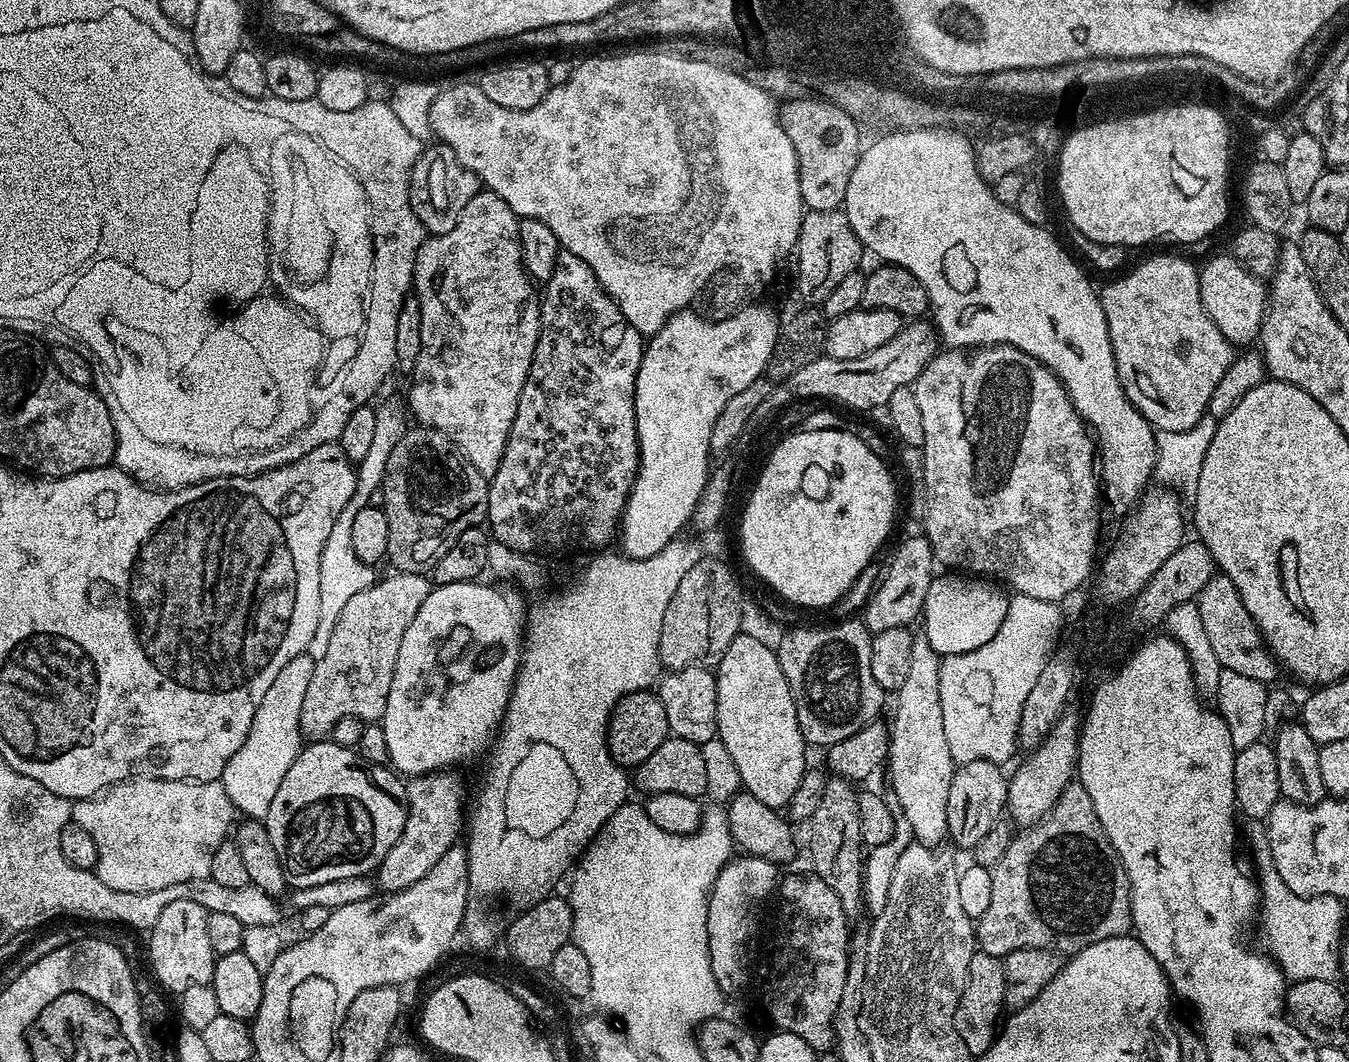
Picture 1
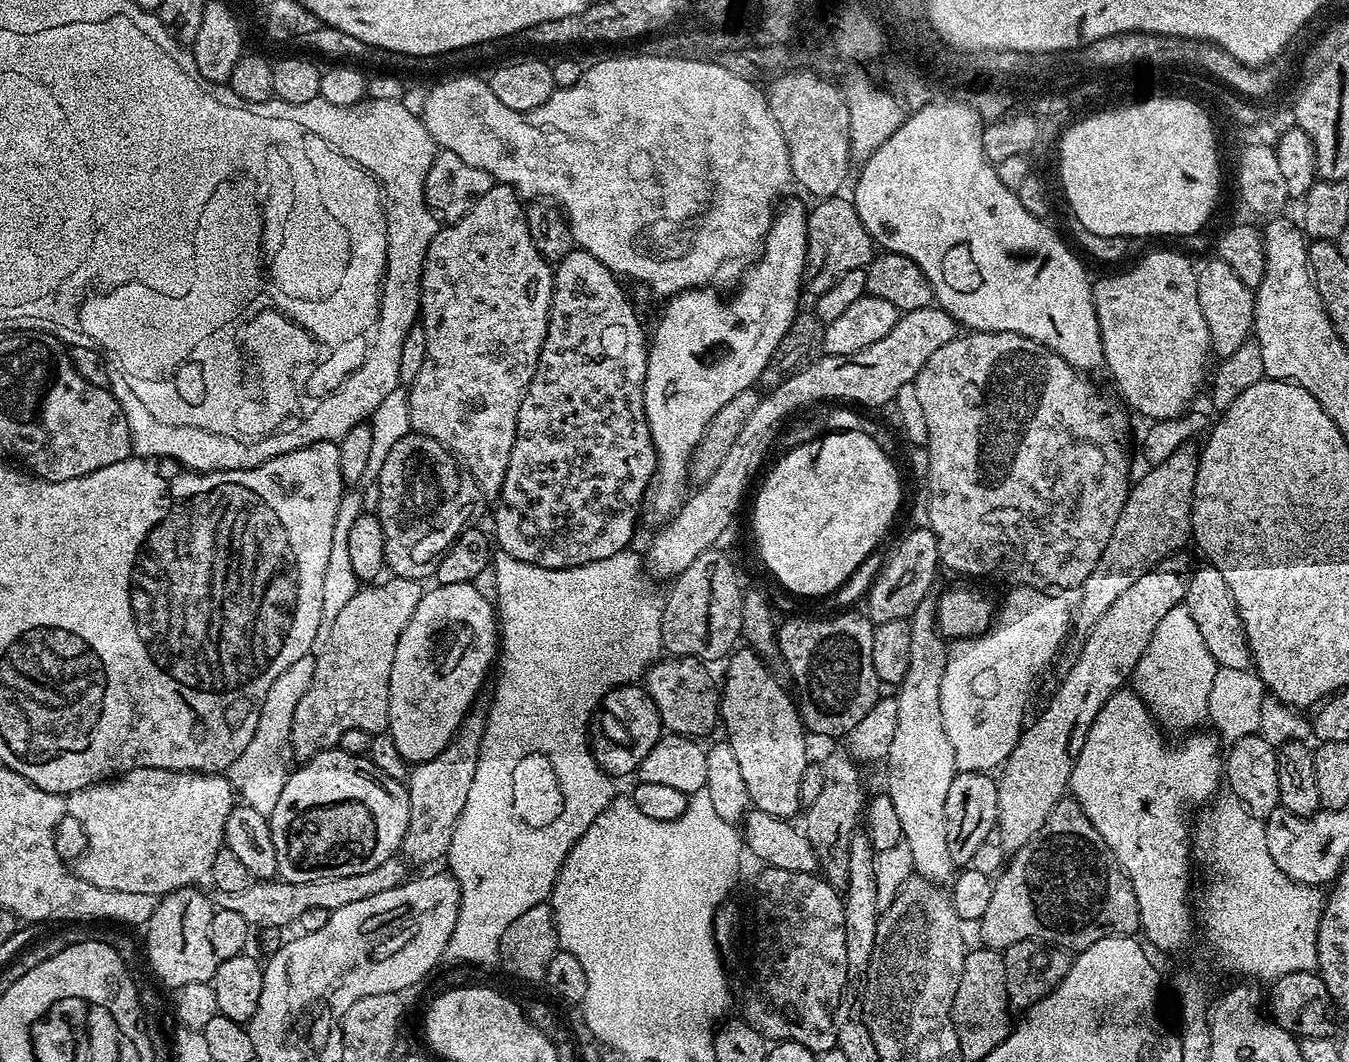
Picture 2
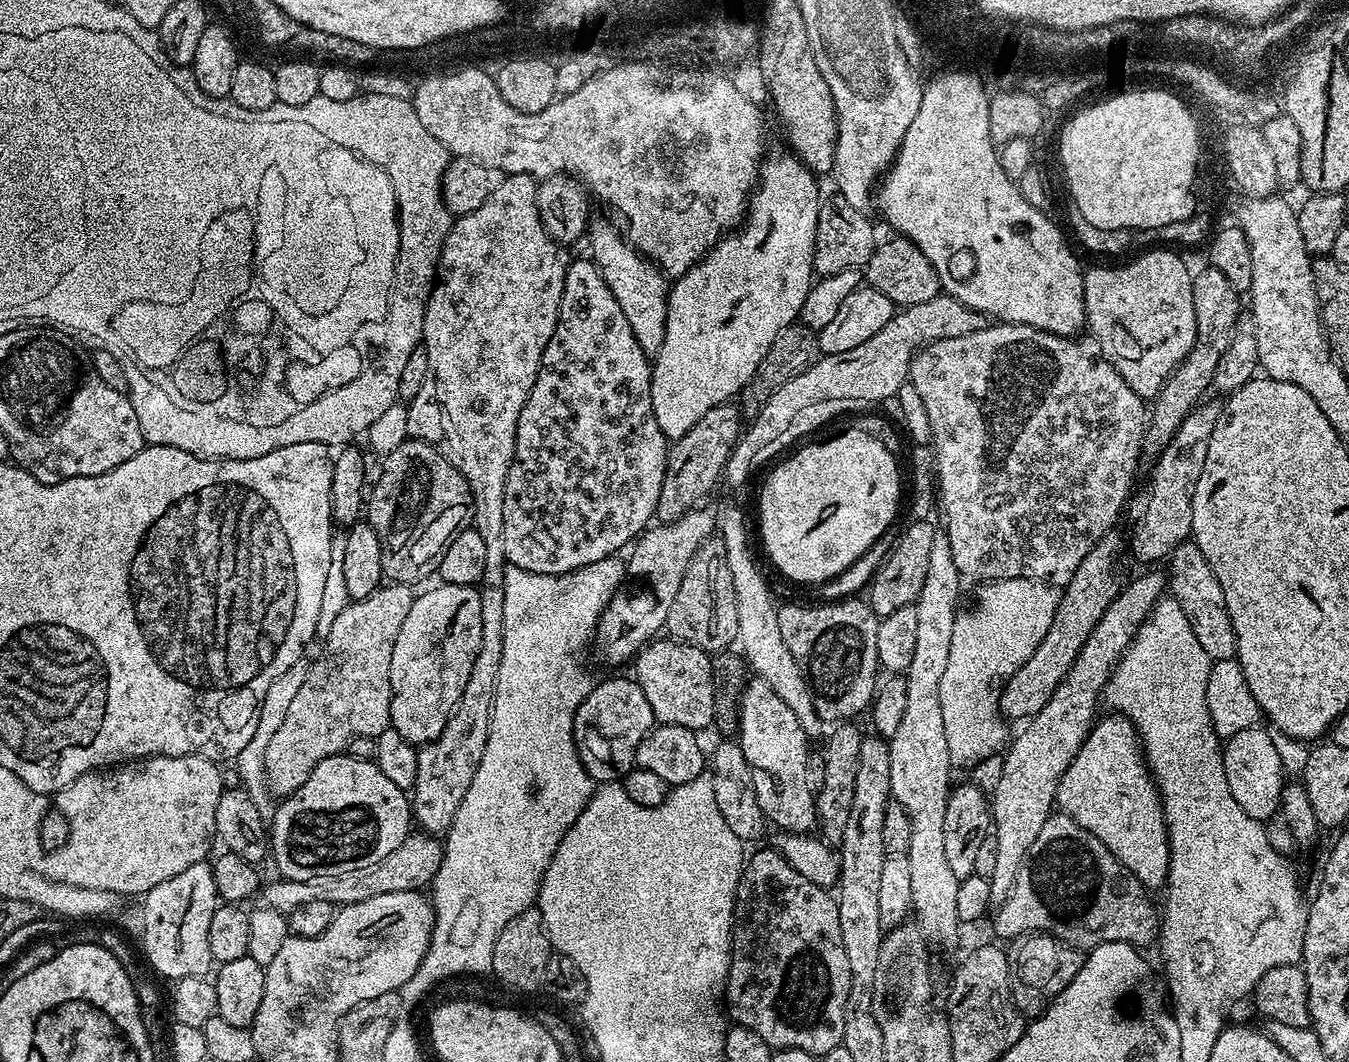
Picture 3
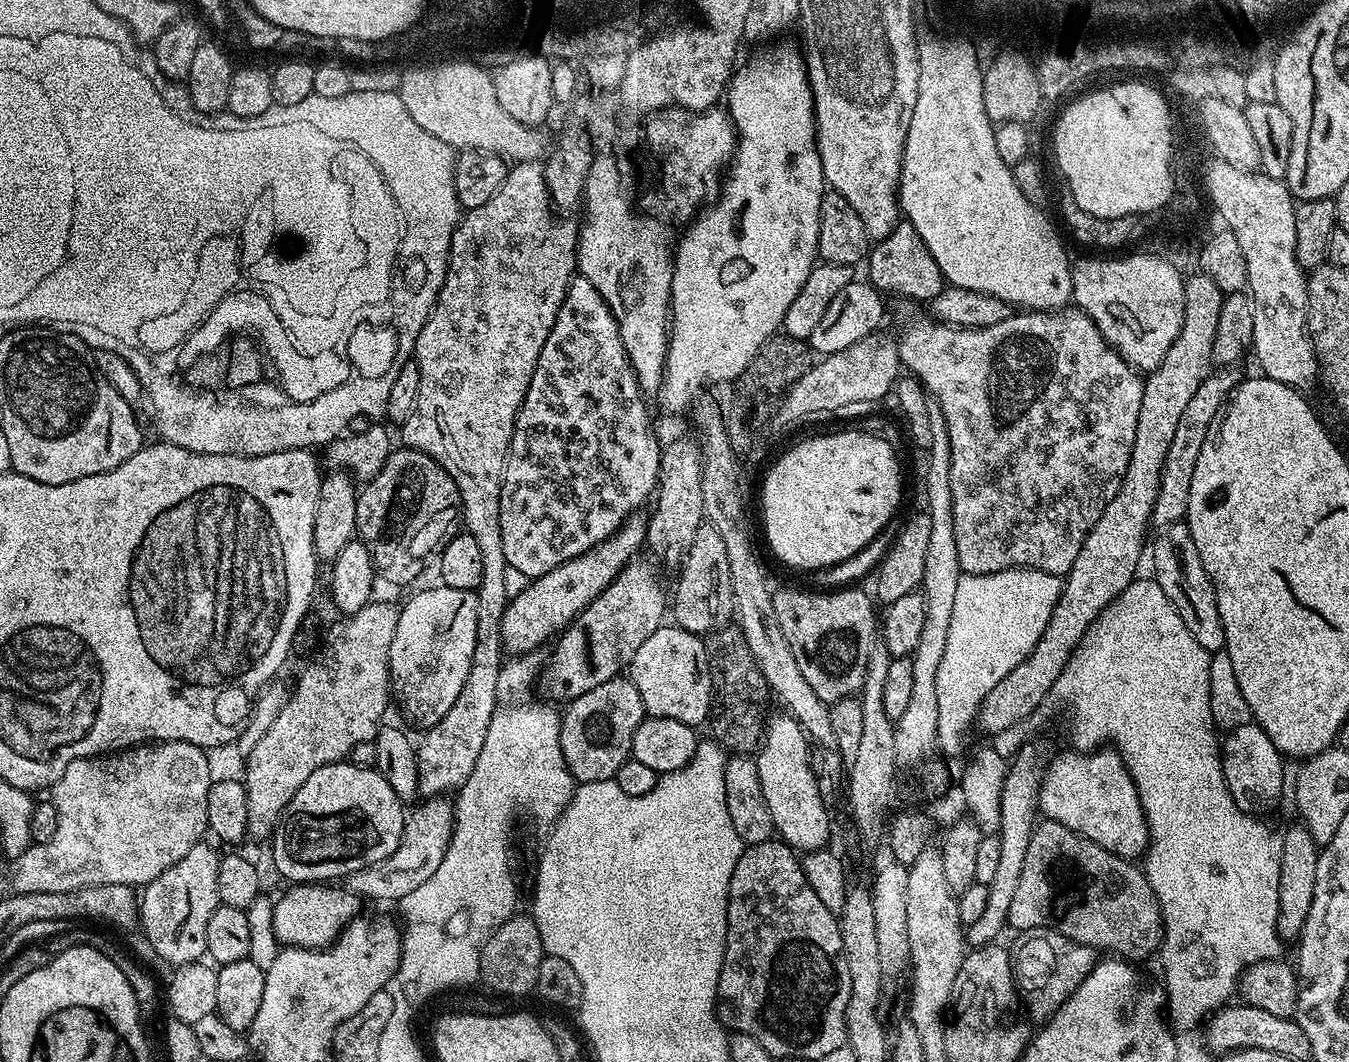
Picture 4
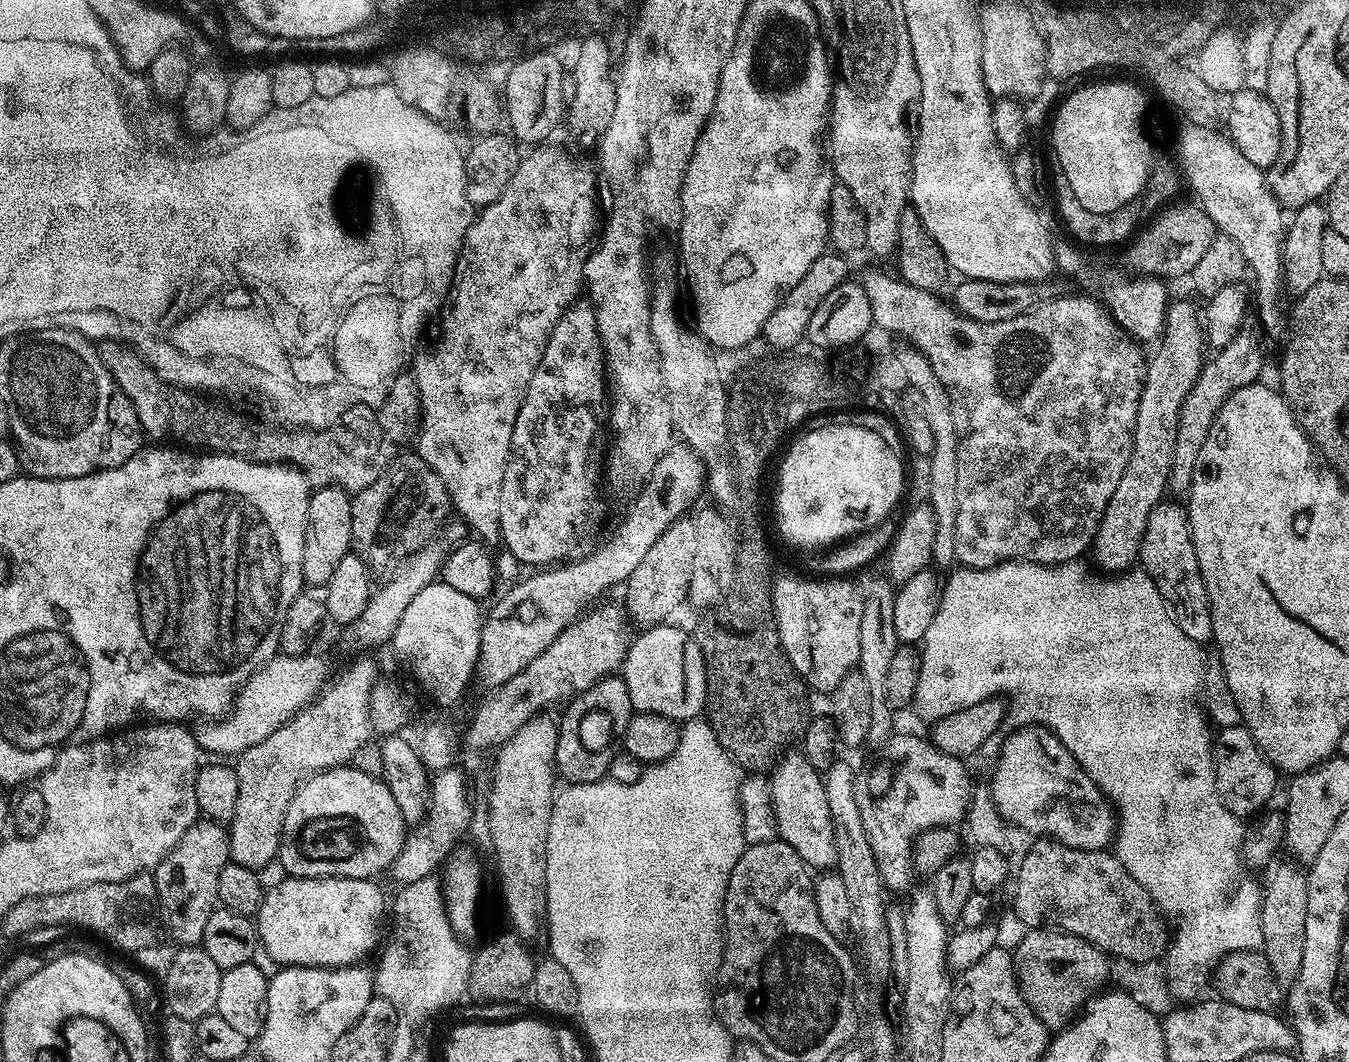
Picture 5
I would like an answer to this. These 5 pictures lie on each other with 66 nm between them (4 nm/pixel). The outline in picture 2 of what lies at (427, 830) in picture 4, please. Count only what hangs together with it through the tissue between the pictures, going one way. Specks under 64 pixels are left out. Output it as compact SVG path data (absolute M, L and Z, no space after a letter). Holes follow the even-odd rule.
M393 858L382 862L382 866L374 866L374 870L366 870L366 874L346 874L342 878L318 878L315 882L290 882L279 878L262 880L246 886L246 890L238 890L238 894L216 892L214 904L216 908L234 910L253 929L281 930L287 924L295 925L306 910L326 910L333 912L342 906L350 906L350 902L359 902L361 898L371 898L374 894L382 894L382 890L394 890L394 886L403 884L405 861Z

